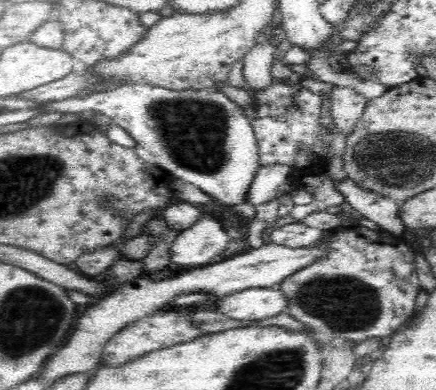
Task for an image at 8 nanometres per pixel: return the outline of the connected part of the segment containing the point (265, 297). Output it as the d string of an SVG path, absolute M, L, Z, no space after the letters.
M279 284L271 287L252 287L237 293L216 298L216 310L231 319L255 323L272 315L285 312L288 306L286 295Z

